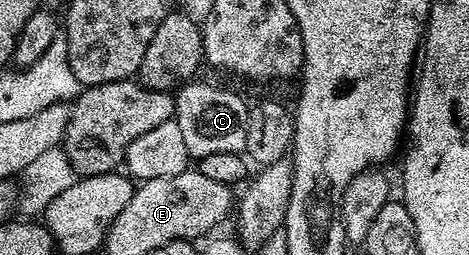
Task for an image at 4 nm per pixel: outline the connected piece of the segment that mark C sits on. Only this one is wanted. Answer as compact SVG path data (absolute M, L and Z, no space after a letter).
M189 82L175 93L178 130L186 142L186 150L193 161L199 162L208 154L243 153L246 146L249 101L220 84L196 84Z

